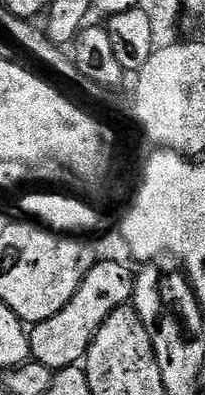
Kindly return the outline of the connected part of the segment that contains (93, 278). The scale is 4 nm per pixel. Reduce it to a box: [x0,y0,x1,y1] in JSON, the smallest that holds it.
[29,259,134,373]

